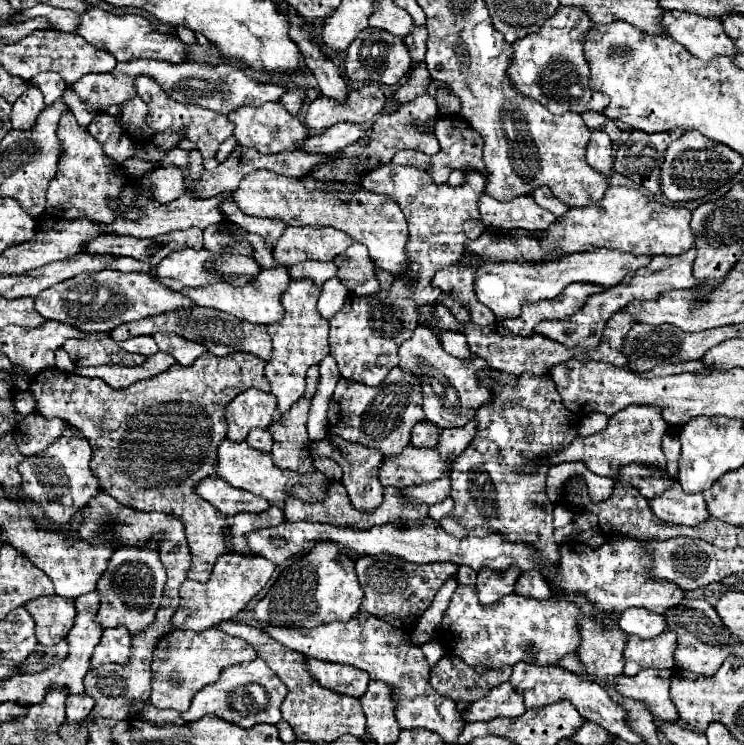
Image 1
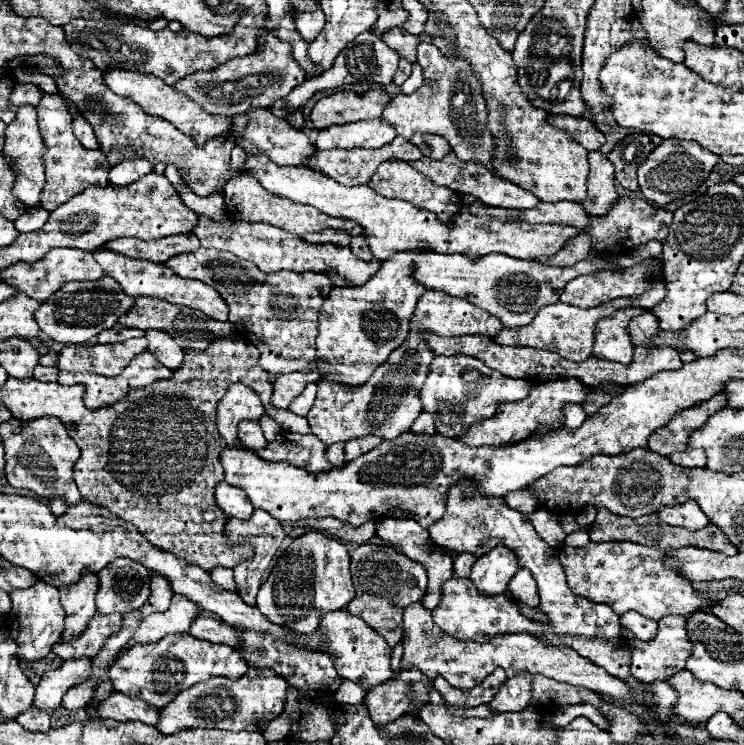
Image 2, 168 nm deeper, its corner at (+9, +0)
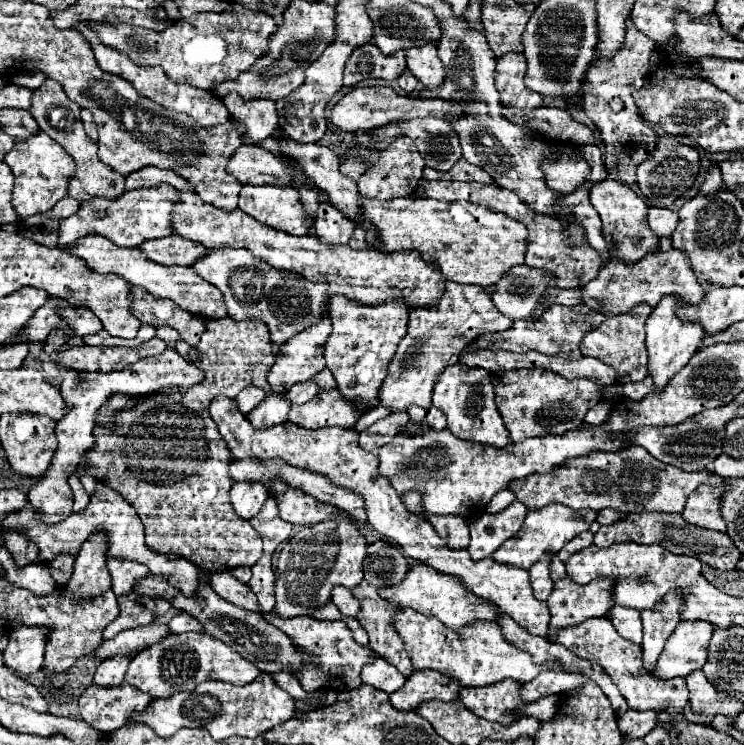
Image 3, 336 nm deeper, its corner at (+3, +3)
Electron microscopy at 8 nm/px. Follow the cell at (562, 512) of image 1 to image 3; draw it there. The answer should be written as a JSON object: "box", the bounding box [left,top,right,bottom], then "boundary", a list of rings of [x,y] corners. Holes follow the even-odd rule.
{"box":[468,501,528,561],"boundary":[[[514,501],[504,511],[490,515],[484,513],[470,523],[468,553],[474,561],[492,555],[512,533],[518,533],[528,509],[520,501]]]}

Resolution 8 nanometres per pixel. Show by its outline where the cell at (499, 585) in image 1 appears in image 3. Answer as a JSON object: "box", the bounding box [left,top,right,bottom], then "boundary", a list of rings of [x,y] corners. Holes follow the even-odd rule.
{"box":[494,505,596,569],"boundary":[[[548,505],[546,509],[538,511],[529,511],[520,527],[520,531],[506,539],[494,553],[494,561],[504,563],[504,565],[514,565],[520,569],[528,569],[532,563],[540,561],[542,553],[558,553],[566,541],[576,537],[582,531],[588,531],[590,523],[596,519],[596,513],[592,509],[586,511],[574,511],[566,505]]]}

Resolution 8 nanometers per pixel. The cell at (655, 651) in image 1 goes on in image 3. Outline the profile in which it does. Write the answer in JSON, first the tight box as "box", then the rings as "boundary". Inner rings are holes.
{"box":[648,621,712,679],"boundary":[[[680,621],[668,637],[662,655],[648,675],[656,679],[686,677],[706,663],[712,625],[708,621]]]}

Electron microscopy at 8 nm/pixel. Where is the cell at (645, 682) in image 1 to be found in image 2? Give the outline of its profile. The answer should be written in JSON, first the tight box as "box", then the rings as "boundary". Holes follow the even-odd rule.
{"box":[402,602,650,704],"boundary":[[[416,602],[404,610],[404,622],[402,622],[402,646],[404,646],[404,656],[402,656],[402,670],[408,668],[418,668],[424,676],[436,678],[442,676],[448,684],[460,690],[474,688],[476,684],[482,684],[482,680],[492,674],[496,668],[504,668],[508,676],[528,672],[528,674],[542,674],[558,682],[568,682],[572,686],[582,686],[598,694],[614,696],[618,702],[628,702],[628,704],[638,704],[640,700],[650,698],[650,692],[644,694],[634,694],[626,682],[610,676],[590,660],[578,656],[570,648],[556,648],[556,646],[544,646],[540,640],[536,640],[530,634],[524,632],[512,632],[504,636],[494,636],[492,640],[484,644],[476,644],[474,640],[456,640],[448,634],[444,634],[432,620],[430,610],[422,606],[422,602]]]}

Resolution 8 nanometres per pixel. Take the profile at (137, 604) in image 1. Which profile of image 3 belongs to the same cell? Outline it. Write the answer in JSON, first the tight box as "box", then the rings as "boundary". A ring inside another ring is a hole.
{"box":[108,561,150,597],"boundary":[[[108,561],[108,569],[112,575],[112,591],[116,597],[134,591],[134,585],[142,577],[150,575],[150,571],[136,561]]]}

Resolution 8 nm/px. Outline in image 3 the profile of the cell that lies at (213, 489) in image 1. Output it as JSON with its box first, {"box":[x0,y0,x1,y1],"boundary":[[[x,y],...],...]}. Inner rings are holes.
{"box":[230,481,268,519],"boundary":[[[238,481],[230,489],[232,507],[234,507],[236,515],[242,519],[250,519],[250,517],[258,515],[258,511],[262,509],[266,499],[268,499],[266,487],[262,483],[256,483],[256,481],[252,481],[252,483]]]}

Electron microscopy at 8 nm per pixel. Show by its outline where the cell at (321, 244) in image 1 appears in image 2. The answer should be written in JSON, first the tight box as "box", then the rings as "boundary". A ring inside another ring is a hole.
{"box":[320,232,350,246],"boundary":[[[322,232],[322,234],[320,234],[320,242],[332,242],[332,244],[336,244],[336,246],[348,246],[348,244],[350,244],[350,236],[344,234],[344,232],[336,232],[336,234]]]}

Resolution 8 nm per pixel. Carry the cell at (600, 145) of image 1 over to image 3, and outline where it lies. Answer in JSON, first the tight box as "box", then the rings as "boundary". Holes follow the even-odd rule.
{"box":[590,179,658,265],"boundary":[[[604,179],[600,183],[594,183],[590,189],[590,203],[600,213],[602,233],[604,233],[608,249],[614,257],[618,257],[630,265],[630,263],[636,263],[642,255],[656,249],[658,235],[654,235],[646,223],[648,205],[640,195],[636,195],[624,183],[614,181],[614,179]]]}

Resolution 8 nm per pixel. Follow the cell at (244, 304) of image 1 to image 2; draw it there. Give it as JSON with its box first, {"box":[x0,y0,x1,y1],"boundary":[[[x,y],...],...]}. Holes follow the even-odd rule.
{"box":[94,248,228,320],"boundary":[[[98,248],[94,252],[94,260],[102,266],[106,276],[112,276],[120,284],[120,288],[128,296],[158,298],[158,300],[166,300],[166,302],[172,302],[172,304],[180,304],[180,306],[200,310],[208,318],[214,318],[214,320],[228,320],[228,304],[220,298],[220,294],[212,286],[198,282],[198,280],[180,278],[166,264],[152,264],[148,260],[134,260],[134,258],[128,258],[128,256],[120,256],[116,252],[108,252],[108,248]]]}

